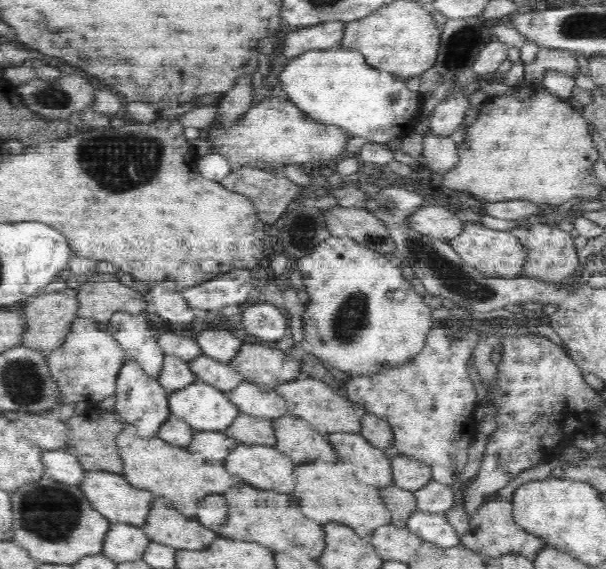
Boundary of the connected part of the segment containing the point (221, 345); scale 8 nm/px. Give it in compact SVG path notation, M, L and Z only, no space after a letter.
M203 331L193 335L195 342L201 347L202 352L220 362L228 362L236 356L244 343L225 331Z

